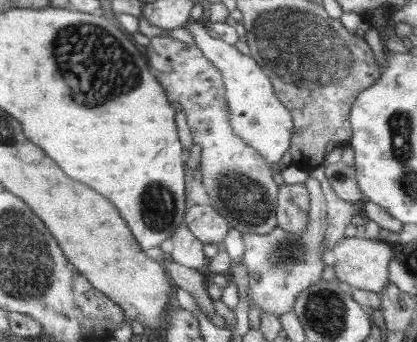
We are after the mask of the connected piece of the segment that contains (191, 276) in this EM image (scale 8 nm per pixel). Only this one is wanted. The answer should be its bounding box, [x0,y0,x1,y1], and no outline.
[160,254,215,314]

